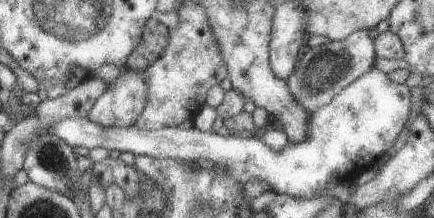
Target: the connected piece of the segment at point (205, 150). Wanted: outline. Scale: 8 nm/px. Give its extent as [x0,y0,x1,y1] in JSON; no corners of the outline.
[47,67,411,200]

